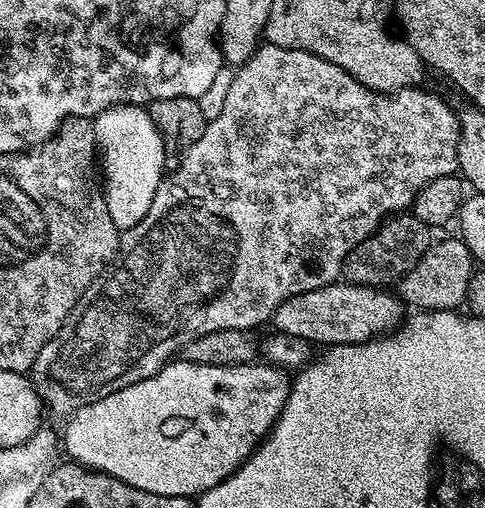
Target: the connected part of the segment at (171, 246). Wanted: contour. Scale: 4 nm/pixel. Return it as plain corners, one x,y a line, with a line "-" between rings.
261,44
252,58
233,72
226,104
218,114
218,119
207,122
204,134
187,146
189,149
185,151
180,166
173,173
171,170
160,182
154,203
150,203
150,211
146,211
146,219
123,230
120,251
112,264
100,272
100,277
94,279
90,287
86,287
80,302
73,307
72,314
65,319
58,335
50,339
46,347
42,347
30,370
32,386
51,412
53,409
56,413
68,415
130,383
138,383
154,375
173,360
181,347
190,343
190,339
210,335
210,331
252,331
257,328
255,325
263,321
271,322
275,318
276,308
286,299
333,284
343,274
344,260
352,248
369,237
380,226
382,219
405,212
421,187
439,177
453,176
458,169
456,160
459,146
460,118
457,110
452,110
438,94
427,93
424,87
380,93
362,84
342,67
310,51

